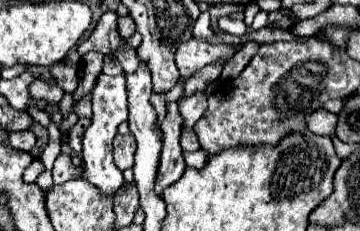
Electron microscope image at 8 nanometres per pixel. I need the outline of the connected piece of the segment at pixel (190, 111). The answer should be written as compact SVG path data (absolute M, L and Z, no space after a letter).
M196 92L188 100L180 102L180 114L184 118L184 128L194 128L194 124L206 112L206 106L208 104L206 104L206 94L204 92Z

